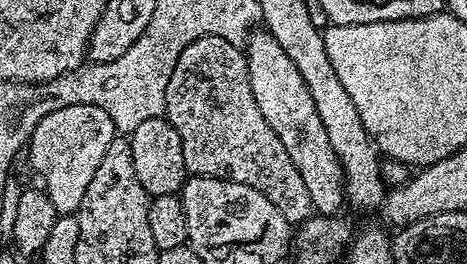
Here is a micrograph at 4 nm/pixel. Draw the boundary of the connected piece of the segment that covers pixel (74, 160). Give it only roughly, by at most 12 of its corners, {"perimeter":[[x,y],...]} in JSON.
{"perimeter":[[99,105],[56,107],[27,144],[61,215],[81,208],[113,122]]}

